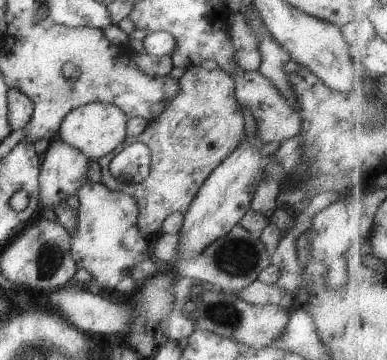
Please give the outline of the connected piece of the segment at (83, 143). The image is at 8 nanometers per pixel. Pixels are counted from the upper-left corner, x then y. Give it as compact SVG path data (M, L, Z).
M92 102L80 105L69 112L59 128L60 136L66 144L70 144L89 159L97 160L120 146L127 137L128 116L123 110L108 102Z

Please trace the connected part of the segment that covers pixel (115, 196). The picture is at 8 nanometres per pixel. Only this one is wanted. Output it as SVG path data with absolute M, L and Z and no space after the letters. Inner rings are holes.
M92 181L78 188L79 207L77 229L71 238L71 253L78 269L92 274L106 290L132 296L139 282L132 280L128 270L151 256L150 241L140 234L138 228L138 204L123 192L106 188L105 184Z

